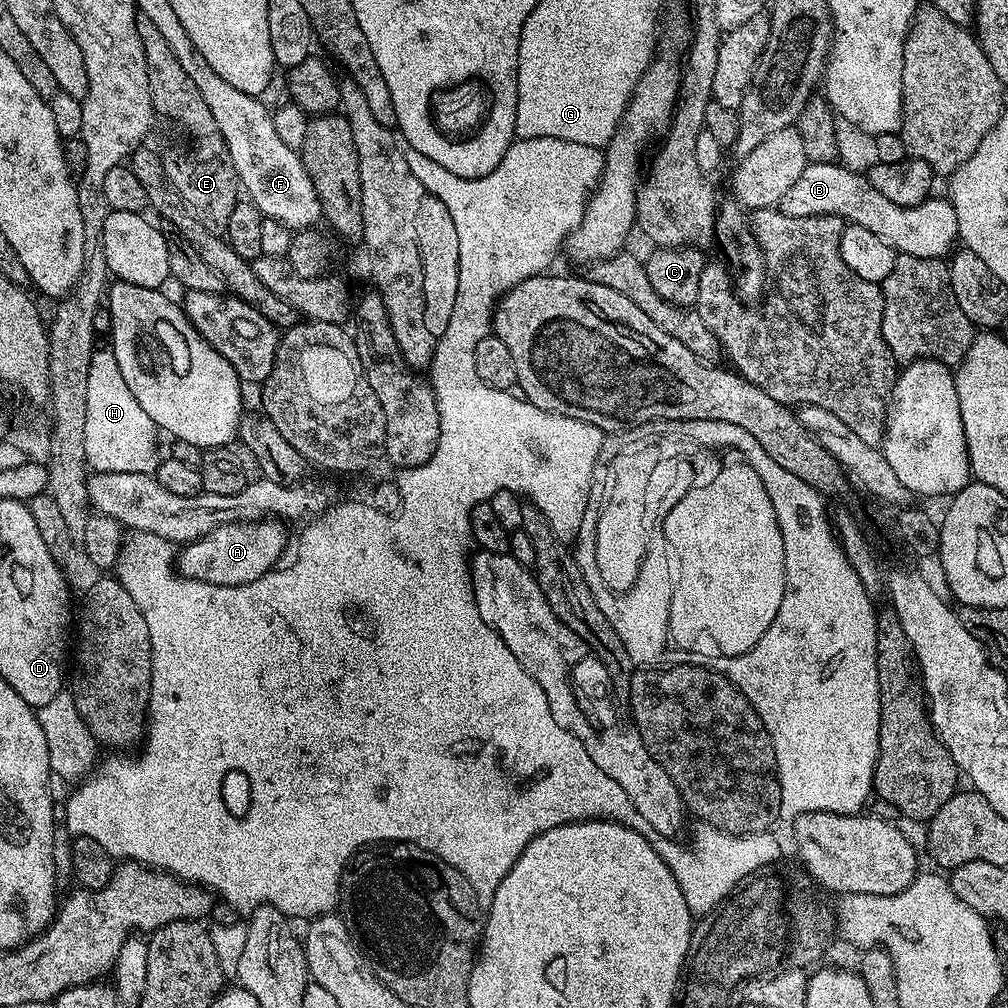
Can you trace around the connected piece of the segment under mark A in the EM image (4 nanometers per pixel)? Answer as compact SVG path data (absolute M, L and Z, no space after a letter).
M275 518L223 524L202 539L183 545L175 553L174 567L187 580L201 580L218 586L254 582L281 563L280 555L288 544L288 532L284 528L287 527Z

